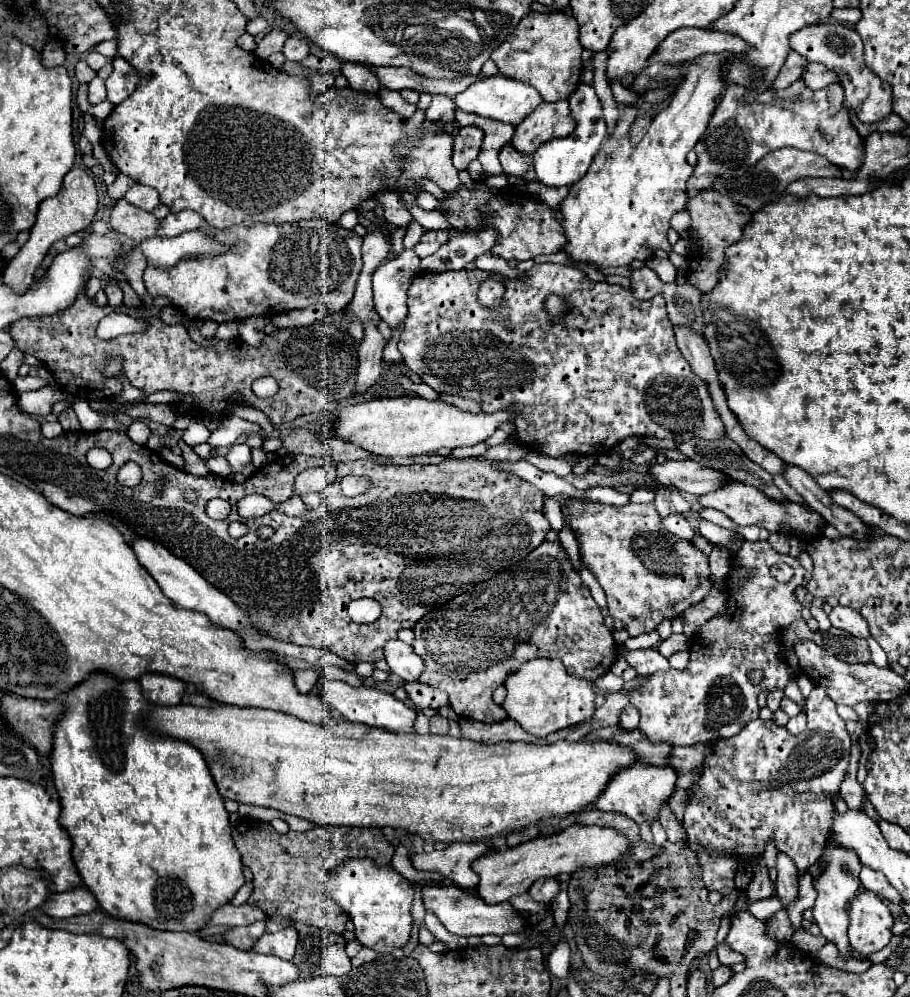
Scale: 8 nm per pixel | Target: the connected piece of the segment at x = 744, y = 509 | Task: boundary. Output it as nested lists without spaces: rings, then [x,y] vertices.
[[[730,481],[730,483],[726,483],[726,487],[720,487],[718,491],[710,491],[706,495],[700,495],[698,501],[704,507],[712,507],[712,509],[722,511],[736,525],[742,525],[742,527],[744,525],[756,525],[756,527],[768,529],[770,533],[784,533],[784,527],[786,527],[786,529],[794,529],[794,531],[804,533],[804,535],[818,535],[826,525],[822,515],[818,515],[814,511],[808,511],[798,503],[772,501],[762,491],[758,491],[758,489],[750,487],[750,485],[742,485],[738,481]]]

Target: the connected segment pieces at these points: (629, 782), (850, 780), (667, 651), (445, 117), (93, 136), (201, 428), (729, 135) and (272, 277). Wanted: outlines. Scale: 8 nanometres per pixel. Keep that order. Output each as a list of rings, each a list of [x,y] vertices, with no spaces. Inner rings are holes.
[[[634,763],[634,767],[626,767],[622,771],[618,771],[618,775],[614,775],[614,779],[610,779],[610,783],[606,785],[606,791],[602,791],[602,795],[598,797],[594,807],[600,811],[618,811],[618,813],[632,817],[640,825],[642,839],[646,843],[652,843],[648,823],[656,821],[658,809],[664,803],[668,803],[670,795],[674,793],[674,783],[676,783],[676,771],[674,769]]]
[[[852,743],[852,749],[850,749],[850,767],[848,767],[846,779],[842,781],[842,787],[840,787],[840,797],[846,801],[846,805],[848,805],[850,809],[862,809],[864,789],[862,789],[862,785],[856,781],[858,763],[860,763],[860,745],[854,745],[854,743]]]
[[[680,633],[680,635],[670,635],[668,639],[664,639],[664,641],[658,645],[658,653],[664,655],[664,657],[670,657],[672,653],[676,653],[676,651],[686,651],[686,649],[690,649],[690,639],[688,639],[684,633]]]
[[[434,95],[430,107],[426,109],[428,121],[444,121],[446,125],[452,125],[454,121],[454,101],[446,95]]]
[[[84,115],[84,121],[86,121],[86,129],[84,129],[84,135],[86,135],[86,139],[90,141],[90,143],[94,143],[94,141],[100,141],[100,135],[102,135],[102,131],[94,125],[94,117],[90,117],[90,115]]]
[[[192,419],[192,421],[190,421],[190,427],[188,427],[188,429],[184,431],[184,435],[182,435],[184,443],[190,445],[190,447],[200,445],[200,443],[206,443],[208,437],[210,437],[210,431],[206,429],[204,421],[198,421],[198,419]]]
[[[798,79],[788,89],[768,89],[762,95],[730,83],[706,133],[694,147],[698,163],[688,179],[688,197],[710,189],[726,165],[754,165],[766,153],[782,147],[796,147],[824,155],[832,165],[855,172],[862,165],[864,139],[860,139],[858,131],[852,127],[850,111],[844,107],[844,100],[844,89],[838,83],[828,85],[822,91],[810,91],[802,79]]]
[[[180,211],[180,213],[170,213],[158,223],[158,237],[174,237],[180,235],[182,231],[210,231],[218,243],[226,243],[230,251],[226,255],[202,255],[202,259],[182,259],[178,267],[172,267],[170,271],[158,271],[156,267],[146,267],[144,271],[144,283],[146,289],[152,297],[156,295],[166,295],[174,301],[174,305],[182,307],[186,315],[190,315],[194,321],[204,321],[212,319],[216,321],[216,311],[224,313],[222,321],[240,321],[242,317],[252,317],[252,315],[274,315],[274,313],[284,313],[290,309],[306,309],[314,303],[328,303],[330,313],[342,311],[350,301],[352,293],[356,289],[356,277],[362,271],[362,237],[358,237],[354,231],[348,231],[340,225],[332,225],[322,219],[314,221],[300,221],[296,223],[286,223],[282,227],[278,225],[266,225],[266,223],[256,223],[252,227],[246,225],[234,225],[230,229],[218,231],[212,229],[198,213],[194,211]]]

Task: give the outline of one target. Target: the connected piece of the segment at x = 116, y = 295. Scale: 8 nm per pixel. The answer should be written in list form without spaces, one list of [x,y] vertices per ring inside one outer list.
[[[110,279],[110,281],[106,283],[106,287],[104,287],[104,291],[106,291],[106,295],[108,295],[108,303],[110,303],[110,305],[114,305],[114,307],[118,307],[118,305],[122,303],[122,289],[120,289],[120,285],[118,285],[118,281],[114,281],[114,279]]]

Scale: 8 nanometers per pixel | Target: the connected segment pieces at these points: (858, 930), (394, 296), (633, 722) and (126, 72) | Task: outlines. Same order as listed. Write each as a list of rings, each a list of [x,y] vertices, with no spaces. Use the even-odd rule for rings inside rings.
[[[862,891],[852,899],[850,905],[850,927],[848,939],[854,951],[870,955],[888,945],[892,937],[894,917],[888,905],[874,893]]]
[[[404,249],[400,257],[382,263],[374,271],[374,307],[380,319],[388,323],[392,333],[406,319],[406,291],[412,279],[420,273],[418,263],[420,259],[416,253],[412,249]]]
[[[626,705],[626,707],[622,709],[618,727],[622,727],[622,729],[636,729],[636,727],[638,727],[638,711],[636,711],[632,705]]]
[[[116,57],[114,59],[114,71],[106,79],[108,101],[114,105],[122,103],[136,89],[136,85],[138,85],[138,73],[134,71],[134,67],[130,63],[126,63],[124,59]]]

